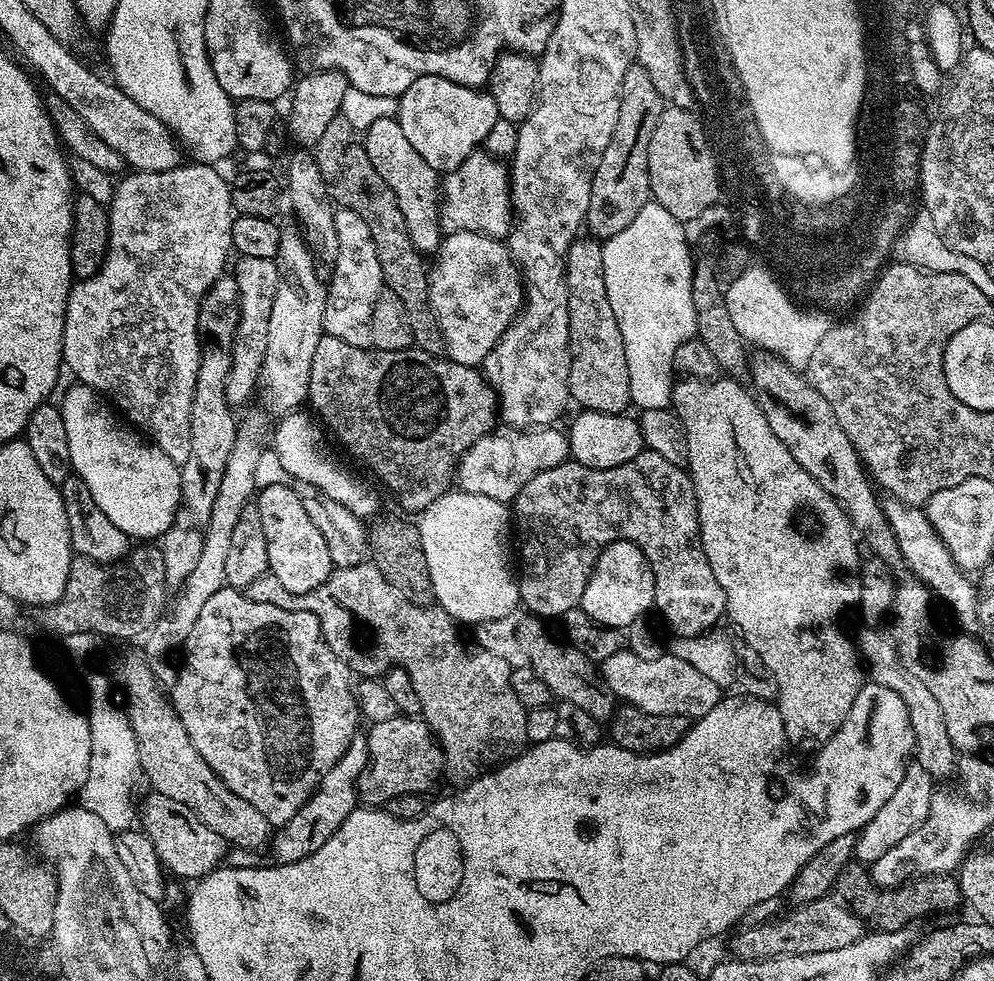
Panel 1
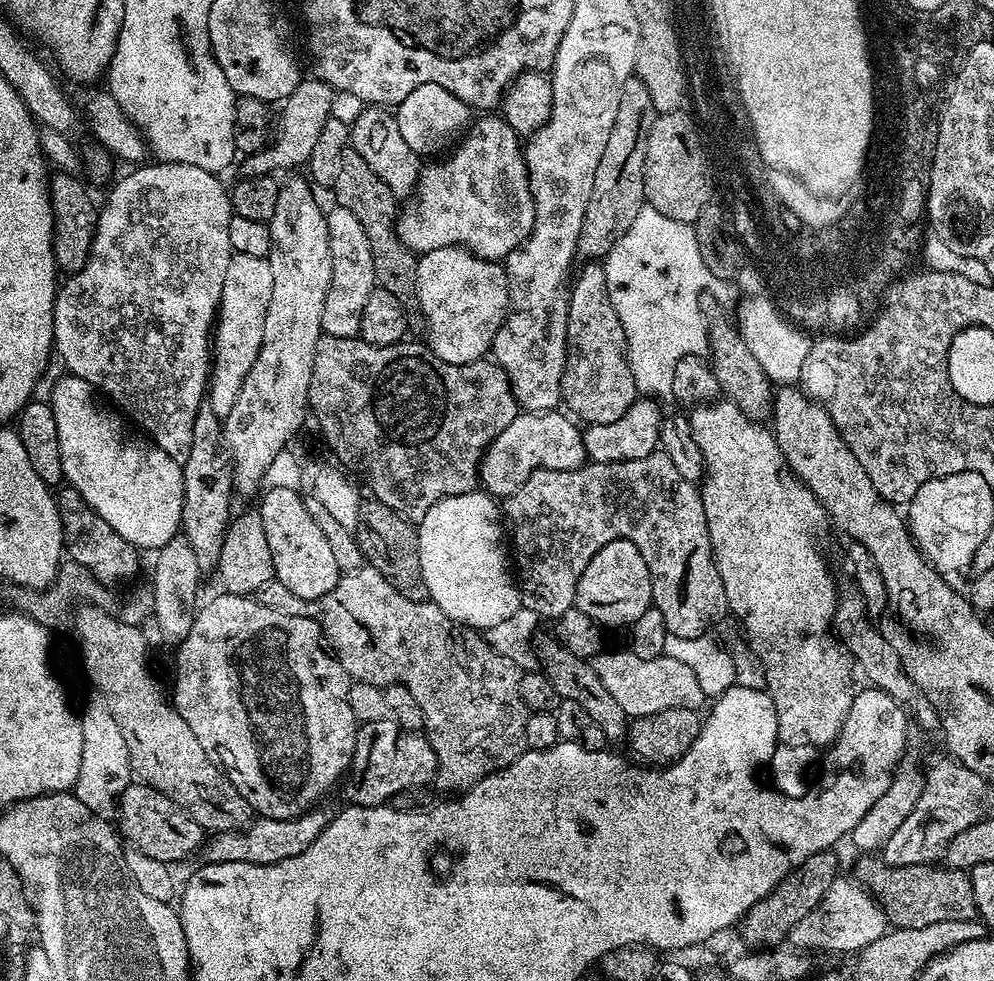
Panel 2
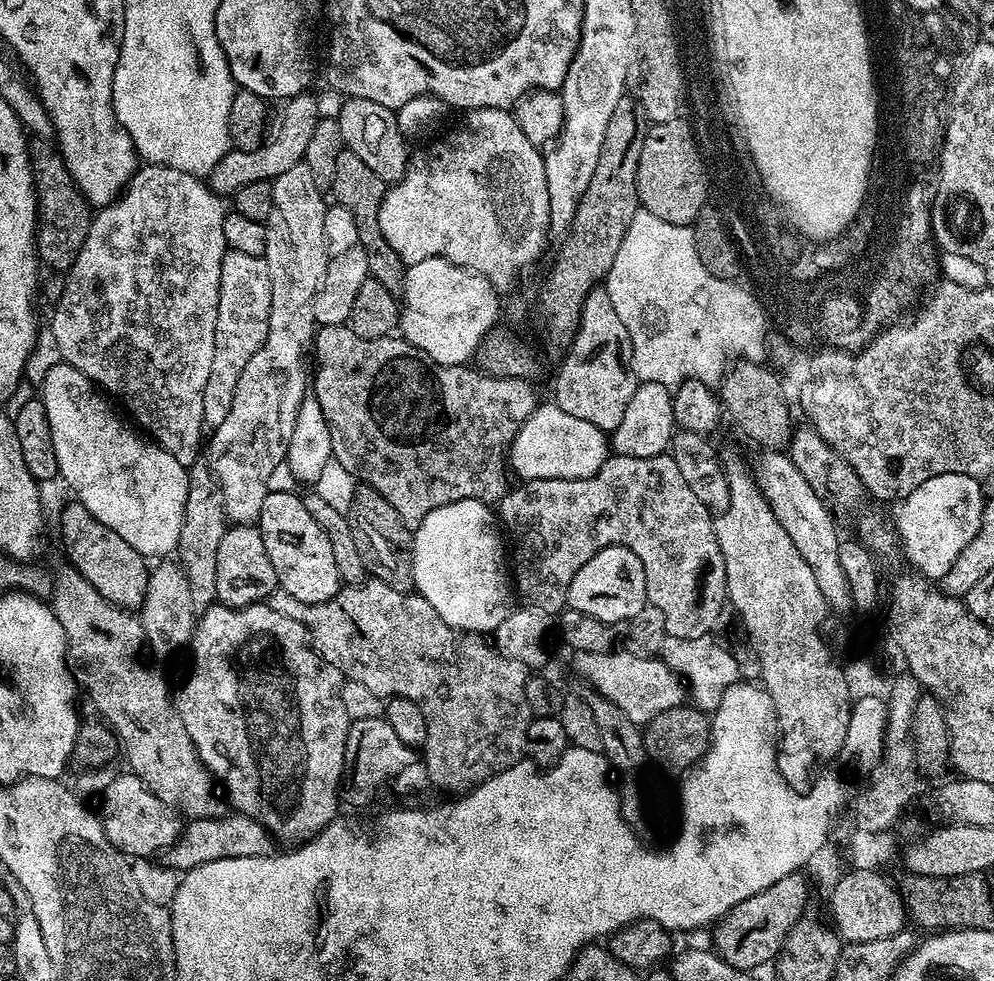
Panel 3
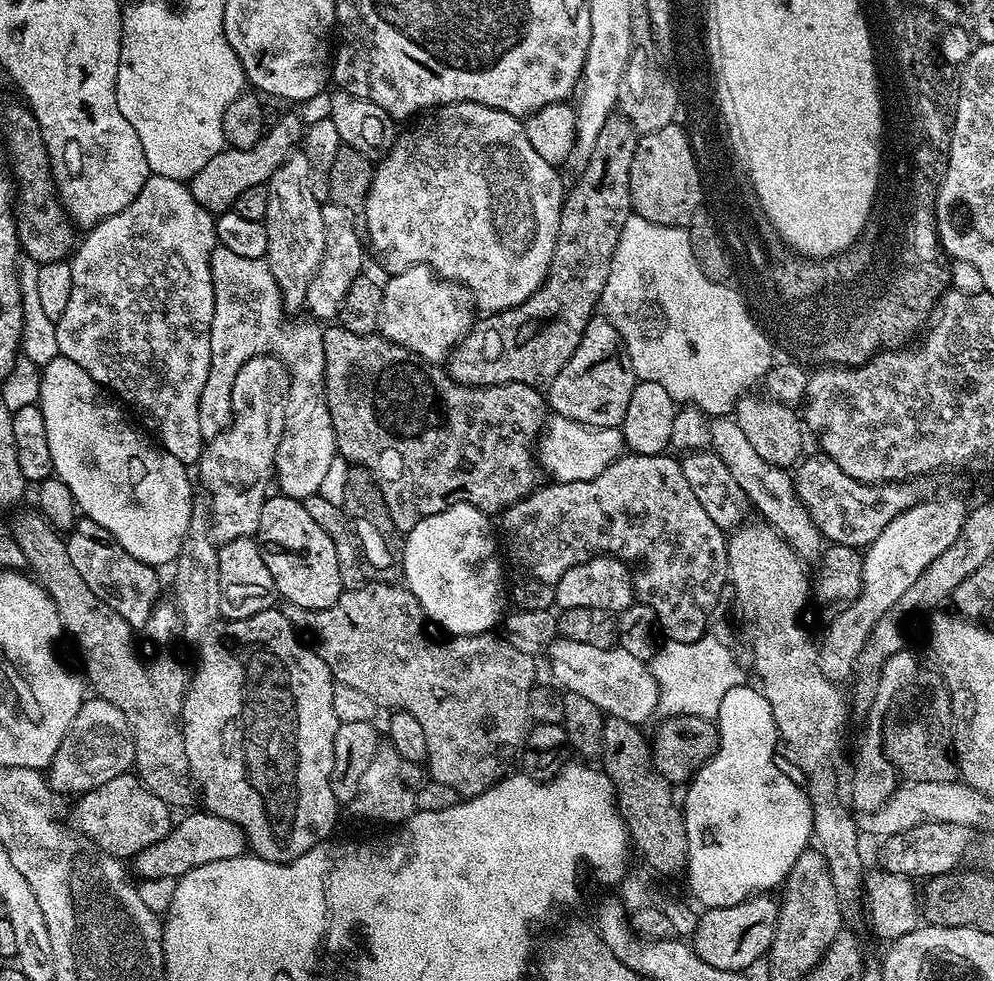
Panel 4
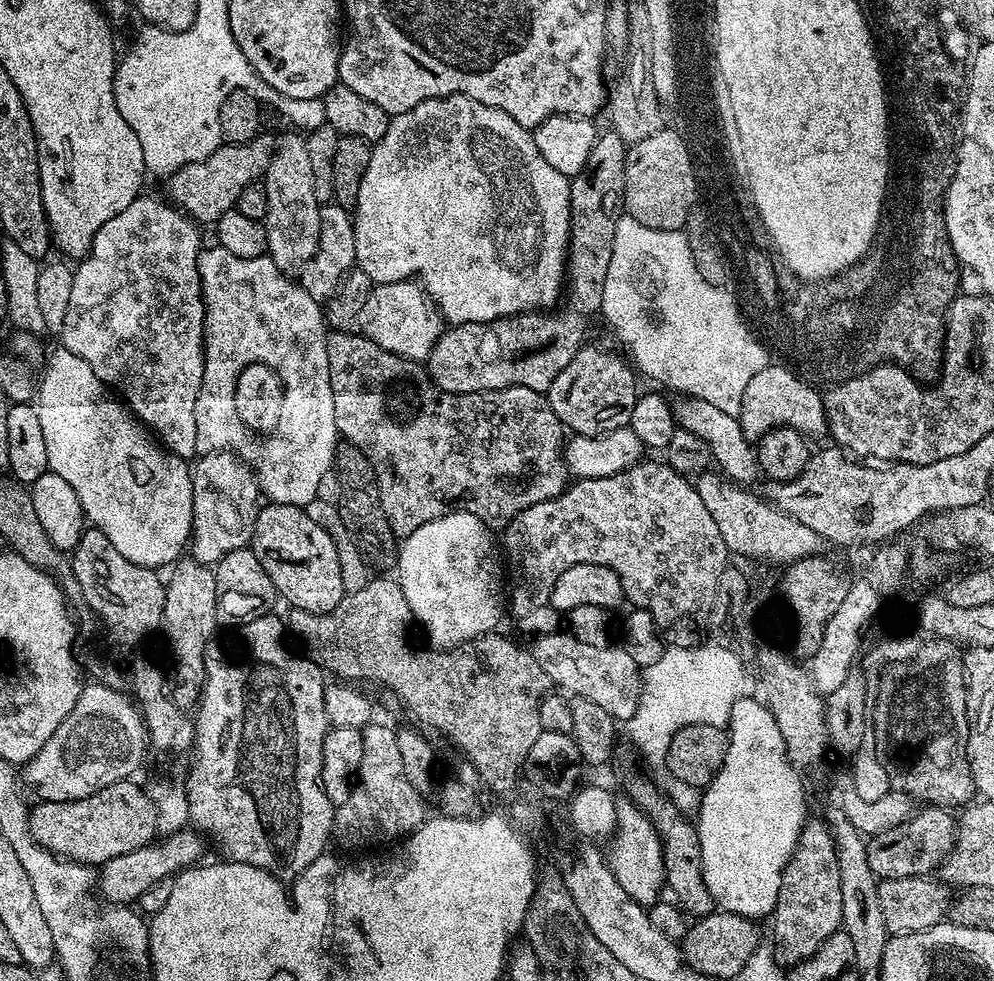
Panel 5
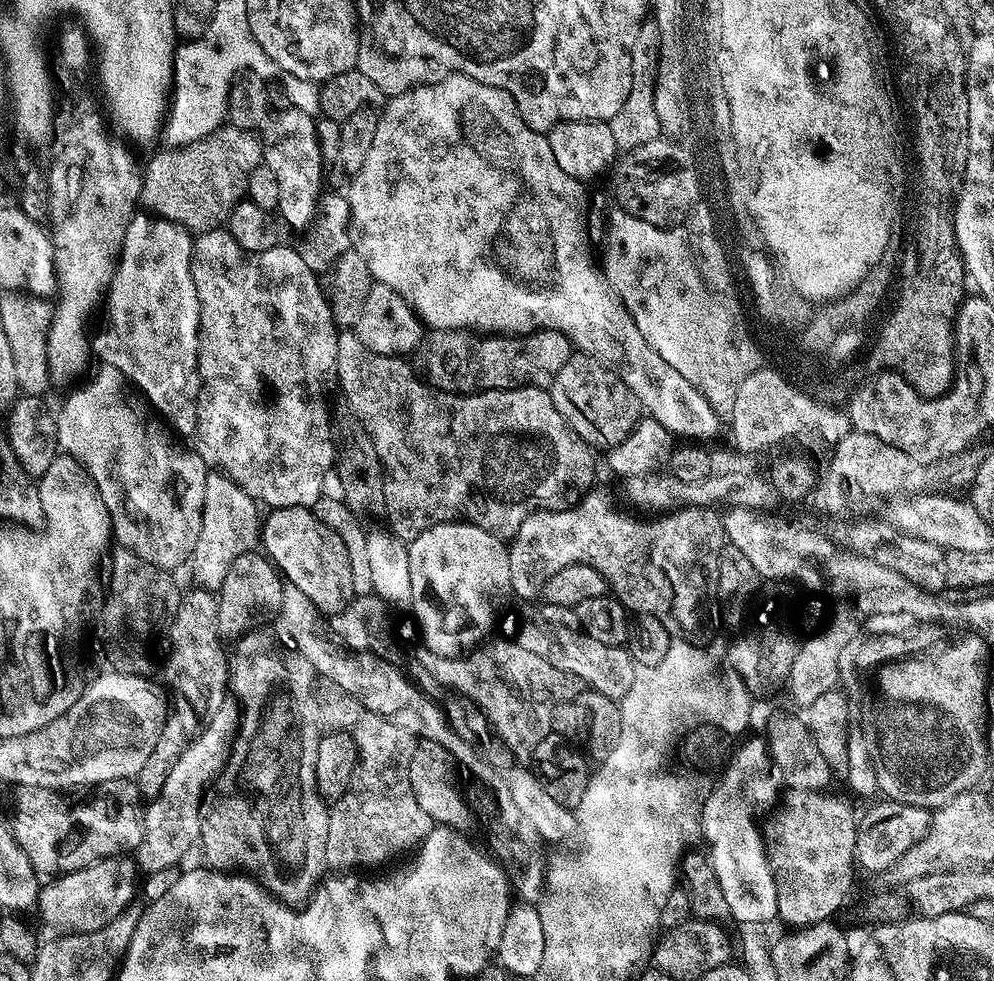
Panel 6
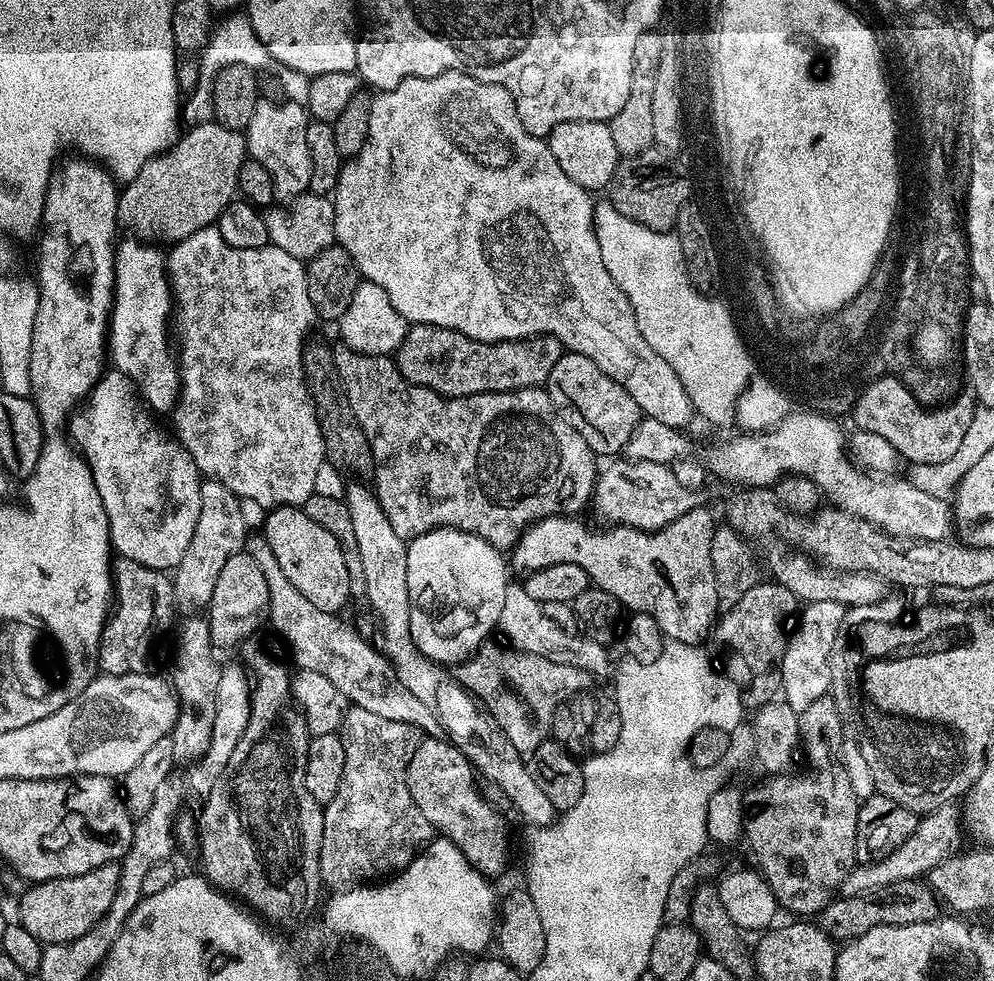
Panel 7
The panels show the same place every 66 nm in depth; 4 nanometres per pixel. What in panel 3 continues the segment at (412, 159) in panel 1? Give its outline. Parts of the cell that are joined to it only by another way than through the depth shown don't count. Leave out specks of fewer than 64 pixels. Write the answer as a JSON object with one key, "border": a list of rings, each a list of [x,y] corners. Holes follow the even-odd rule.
{"border":[[[348,98],[345,99],[336,121],[342,130],[344,147],[358,154],[358,158],[362,158],[362,162],[366,162],[366,166],[370,166],[370,170],[374,170],[374,174],[378,174],[378,178],[382,178],[385,185],[391,186],[404,177],[410,167],[410,156],[408,160],[408,148],[404,145],[406,135],[399,128],[399,118],[393,109],[382,106],[378,102],[370,102],[366,98]]]}

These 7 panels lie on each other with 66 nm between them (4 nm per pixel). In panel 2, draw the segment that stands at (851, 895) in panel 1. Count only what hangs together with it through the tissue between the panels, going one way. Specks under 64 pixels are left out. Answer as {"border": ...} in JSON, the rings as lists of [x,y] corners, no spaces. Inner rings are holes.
{"border":[[[860,854],[857,857],[855,879],[863,884],[871,892],[872,897],[882,905],[884,917],[888,919],[892,928],[917,928],[918,926],[930,926],[934,922],[966,922],[977,919],[974,886],[972,877],[967,871],[947,866],[936,868],[940,866],[935,863],[890,868],[879,855]]]}

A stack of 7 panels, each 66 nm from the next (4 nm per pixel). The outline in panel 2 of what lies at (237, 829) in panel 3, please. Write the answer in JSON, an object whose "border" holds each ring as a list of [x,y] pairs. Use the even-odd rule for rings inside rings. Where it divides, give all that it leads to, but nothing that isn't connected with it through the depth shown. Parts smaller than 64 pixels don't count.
{"border":[[[316,806],[311,810],[295,816],[290,820],[255,819],[247,828],[238,832],[218,832],[207,837],[202,848],[202,856],[209,864],[222,862],[250,862],[251,864],[273,864],[286,862],[294,854],[302,854],[322,830],[326,830],[330,816],[323,812],[323,807]]]}

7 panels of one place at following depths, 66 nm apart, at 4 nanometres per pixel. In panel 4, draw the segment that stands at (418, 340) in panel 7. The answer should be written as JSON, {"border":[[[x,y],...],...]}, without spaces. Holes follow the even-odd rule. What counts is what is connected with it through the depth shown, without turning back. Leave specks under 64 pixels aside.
{"border":[[[613,114],[610,118],[606,118],[606,126],[602,126],[602,130],[598,133],[598,142],[594,142],[594,150],[590,154],[590,158],[579,169],[580,177],[577,178],[576,185],[573,188],[571,185],[564,197],[560,225],[558,226],[558,238],[554,246],[554,258],[550,262],[550,270],[548,271],[548,277],[544,279],[544,285],[526,302],[501,312],[485,315],[483,318],[480,318],[484,320],[477,319],[473,323],[472,329],[453,348],[446,361],[446,371],[452,379],[471,388],[498,386],[499,384],[525,384],[531,388],[543,389],[551,384],[554,378],[558,378],[558,370],[562,370],[562,366],[566,366],[566,362],[570,362],[570,354],[574,354],[574,350],[578,350],[578,342],[582,342],[582,334],[586,330],[586,326],[592,321],[593,316],[597,315],[600,296],[603,294],[604,287],[606,286],[606,278],[610,278],[610,262],[614,262],[614,250],[618,250],[618,238],[622,238],[622,226],[626,226],[626,218],[633,215],[632,203],[630,202],[630,158],[634,158],[637,139],[638,133],[636,128],[626,117]]]}

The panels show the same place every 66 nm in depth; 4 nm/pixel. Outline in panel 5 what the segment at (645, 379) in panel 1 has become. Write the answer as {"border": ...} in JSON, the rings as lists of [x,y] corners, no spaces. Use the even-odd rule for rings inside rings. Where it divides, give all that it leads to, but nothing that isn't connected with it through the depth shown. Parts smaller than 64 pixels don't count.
{"border":[[[626,214],[617,216],[614,254],[610,254],[606,286],[602,286],[600,312],[632,351],[631,359],[641,373],[644,371],[650,379],[677,388],[677,393],[702,398],[710,402],[710,406],[718,406],[718,410],[739,417],[746,386],[756,370],[764,366],[764,352],[753,343],[754,331],[748,327],[749,321],[745,317],[736,315],[732,300],[724,292],[709,288],[697,275],[680,236],[655,232]]]}

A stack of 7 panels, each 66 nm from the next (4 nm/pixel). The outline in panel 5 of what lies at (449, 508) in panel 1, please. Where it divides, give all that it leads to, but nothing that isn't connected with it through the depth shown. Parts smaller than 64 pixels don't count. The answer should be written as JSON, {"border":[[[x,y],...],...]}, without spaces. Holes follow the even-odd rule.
{"border":[[[451,512],[403,537],[398,548],[398,583],[406,594],[406,602],[410,602],[415,623],[428,631],[431,647],[453,648],[501,627],[502,564],[492,532],[474,514]]]}

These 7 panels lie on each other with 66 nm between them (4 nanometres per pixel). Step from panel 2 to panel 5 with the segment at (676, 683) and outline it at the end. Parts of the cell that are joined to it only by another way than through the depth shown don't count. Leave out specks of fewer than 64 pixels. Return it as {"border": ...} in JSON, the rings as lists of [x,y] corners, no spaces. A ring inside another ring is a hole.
{"border":[[[564,630],[535,637],[531,642],[534,662],[542,666],[555,687],[557,684],[572,696],[598,702],[598,706],[602,706],[602,710],[609,712],[617,722],[627,722],[634,710],[638,710],[642,669],[630,654],[626,654],[623,646],[586,646],[586,642],[578,642],[578,638]]]}

